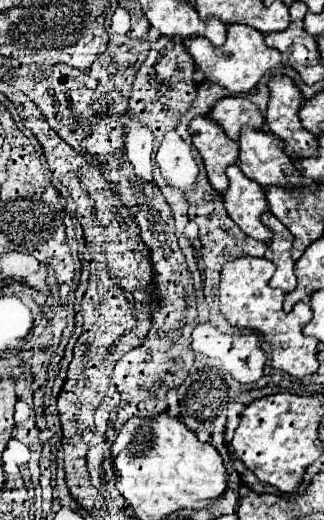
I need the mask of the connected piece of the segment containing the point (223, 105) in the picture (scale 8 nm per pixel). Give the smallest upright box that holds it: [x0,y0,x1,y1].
[211,96,265,140]

